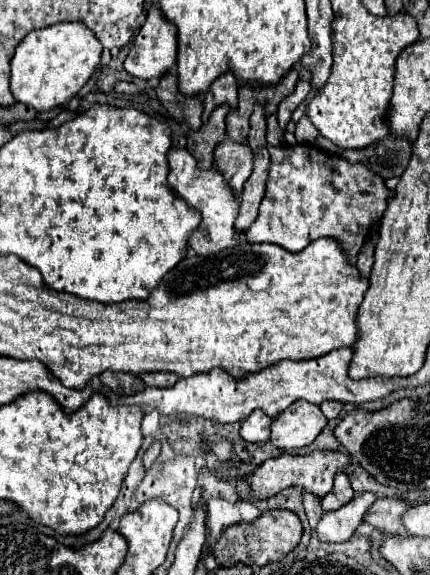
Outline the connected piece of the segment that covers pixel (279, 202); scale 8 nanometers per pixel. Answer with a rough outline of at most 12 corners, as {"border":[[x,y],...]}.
{"border":[[268,146],[248,242],[300,252],[316,238],[348,262],[392,192],[314,146]]}

